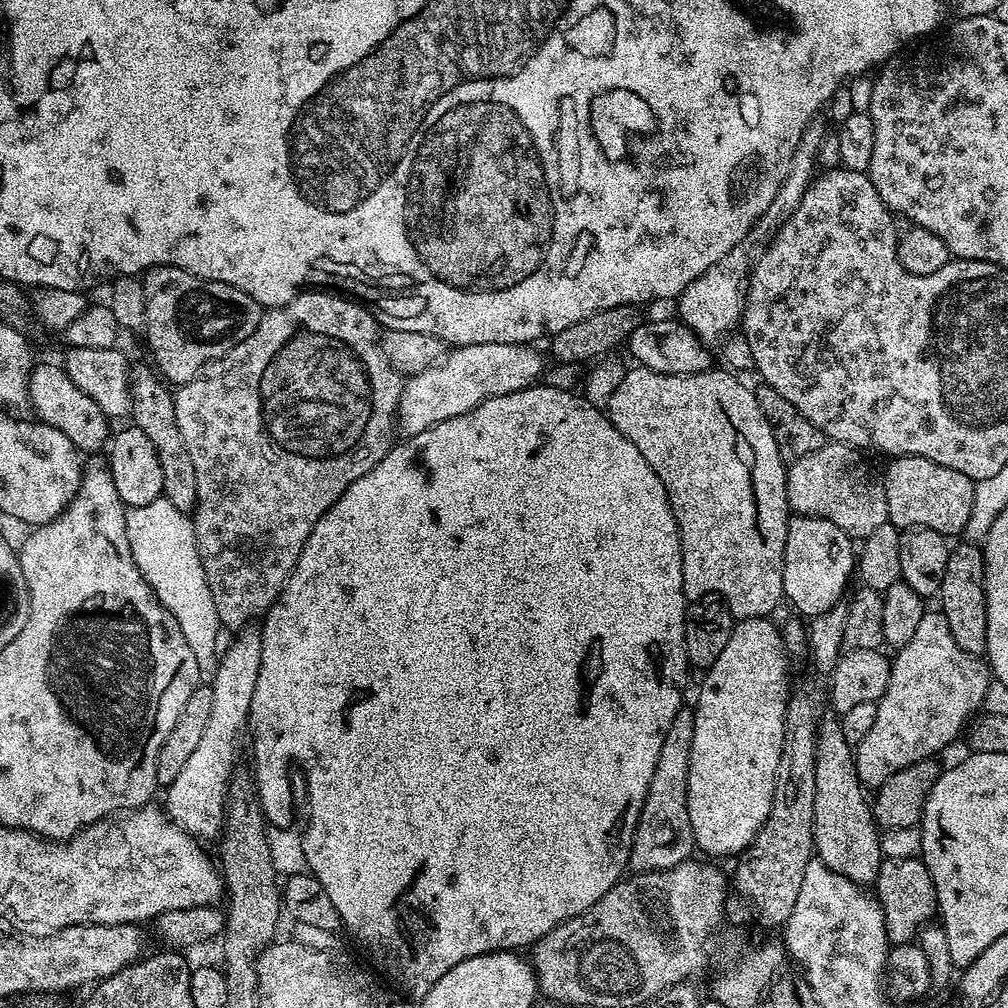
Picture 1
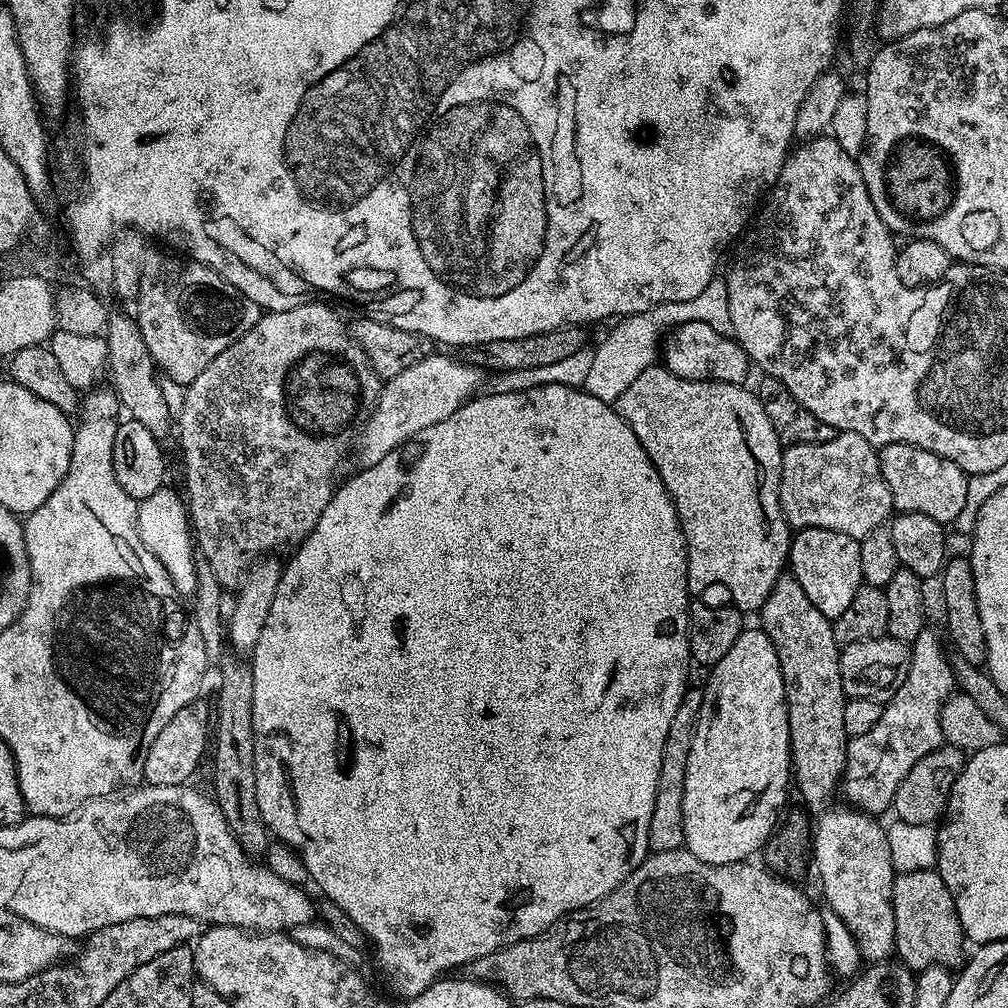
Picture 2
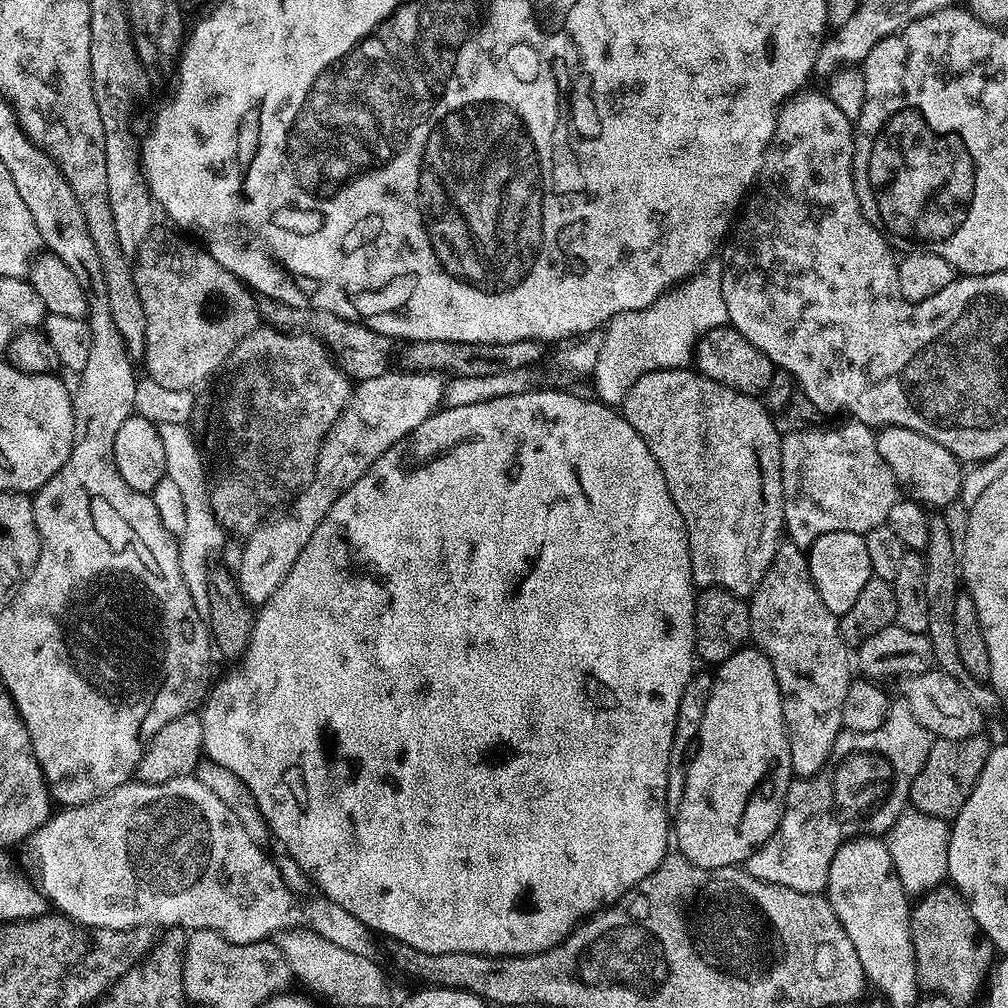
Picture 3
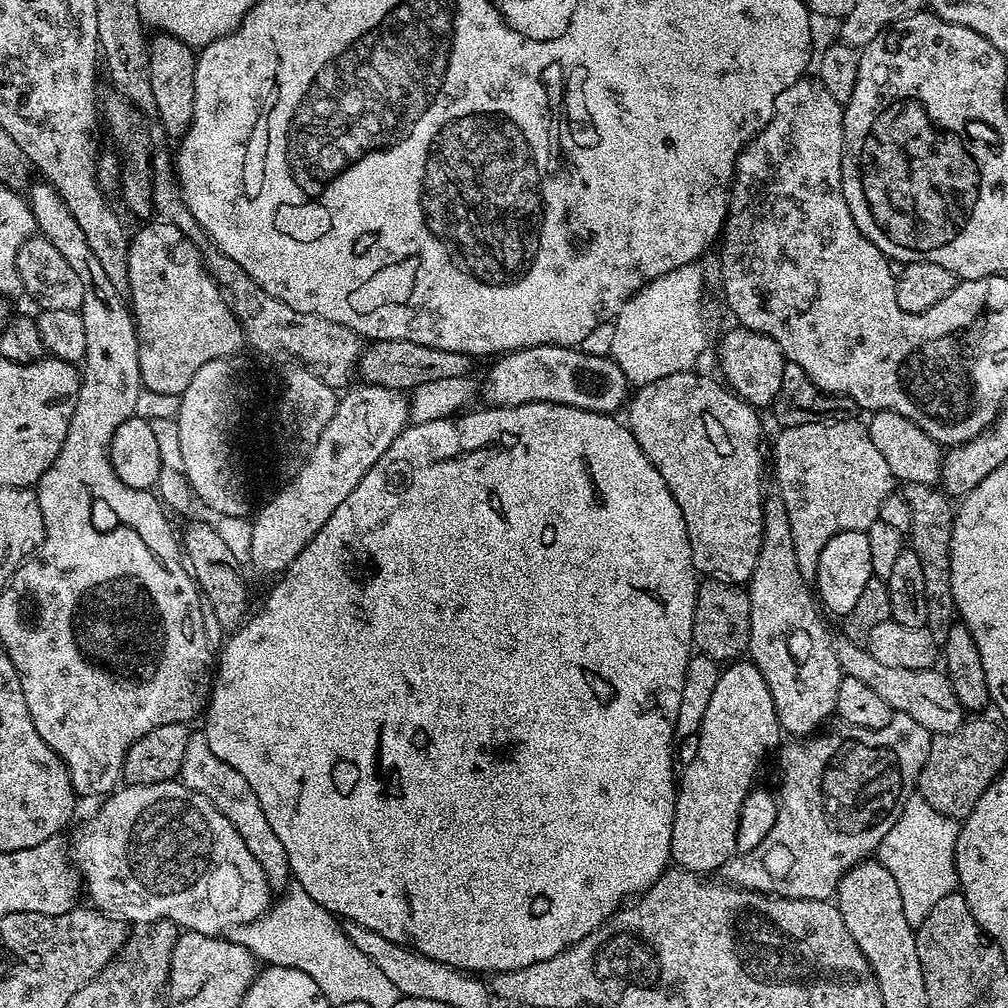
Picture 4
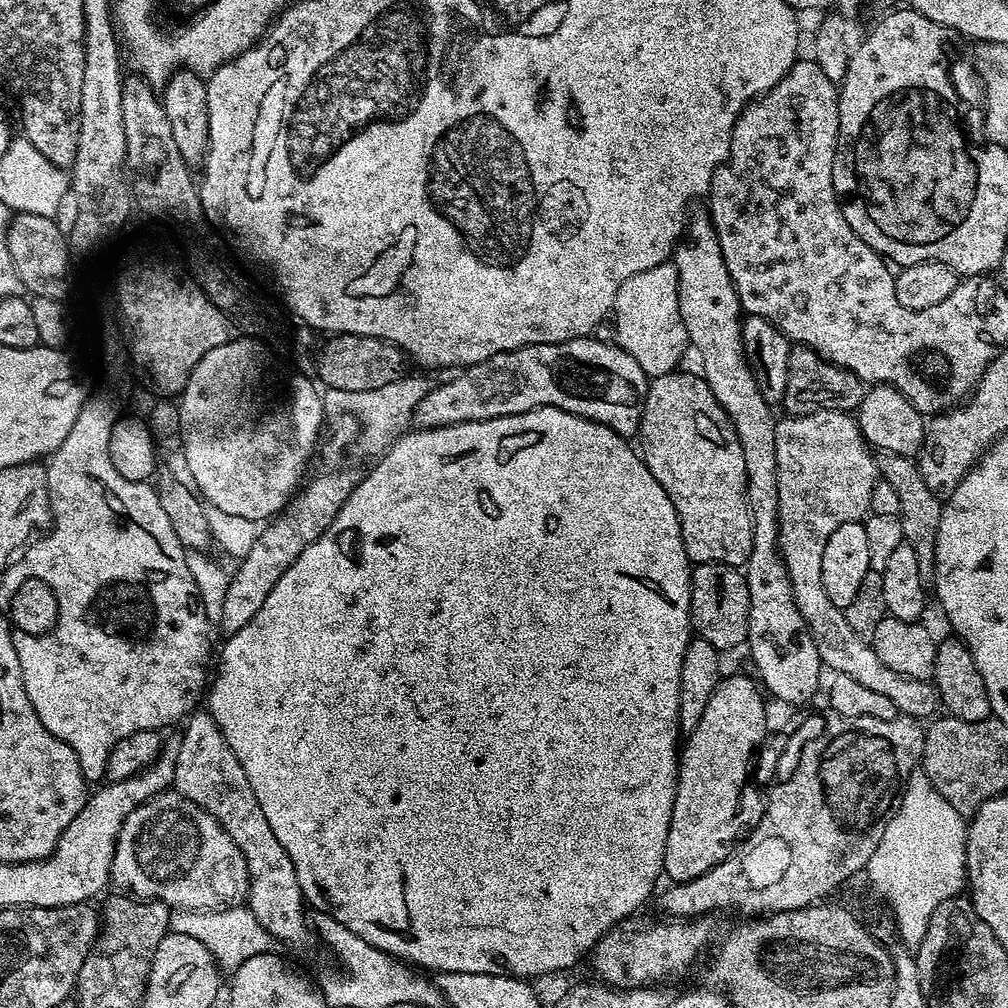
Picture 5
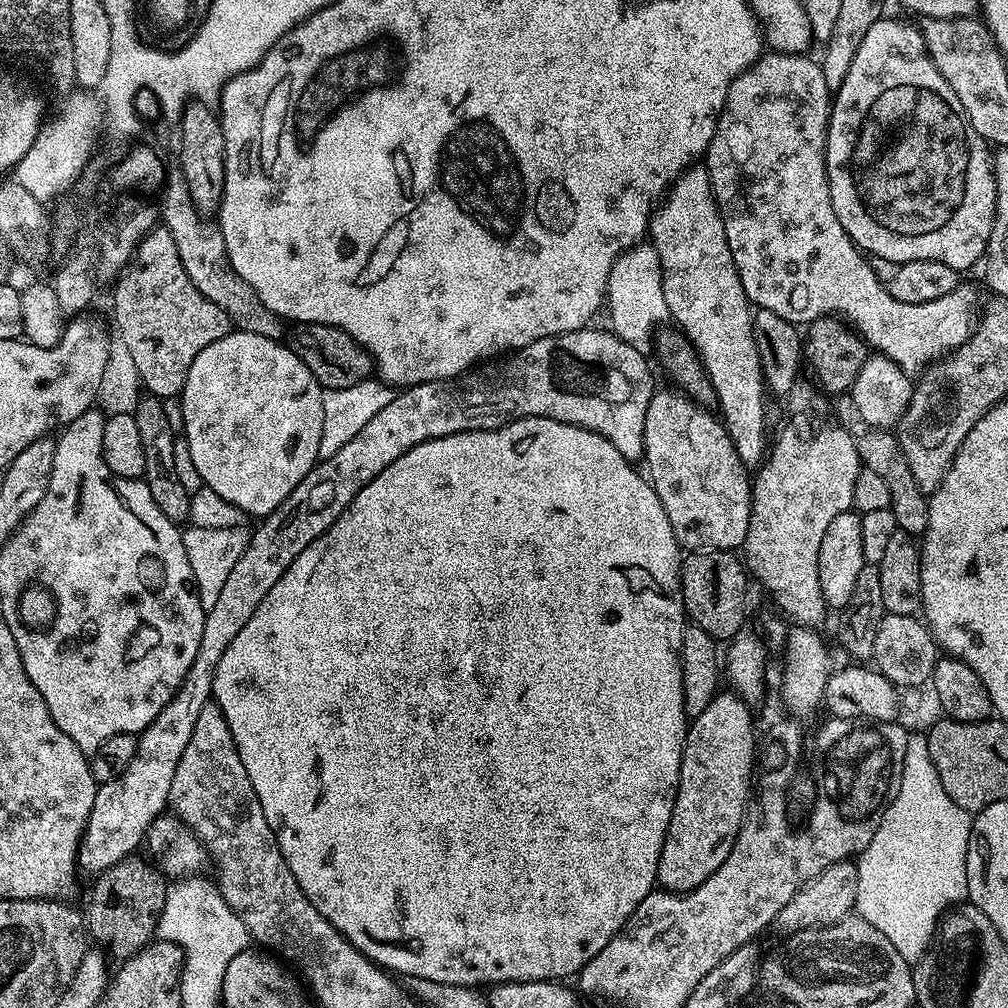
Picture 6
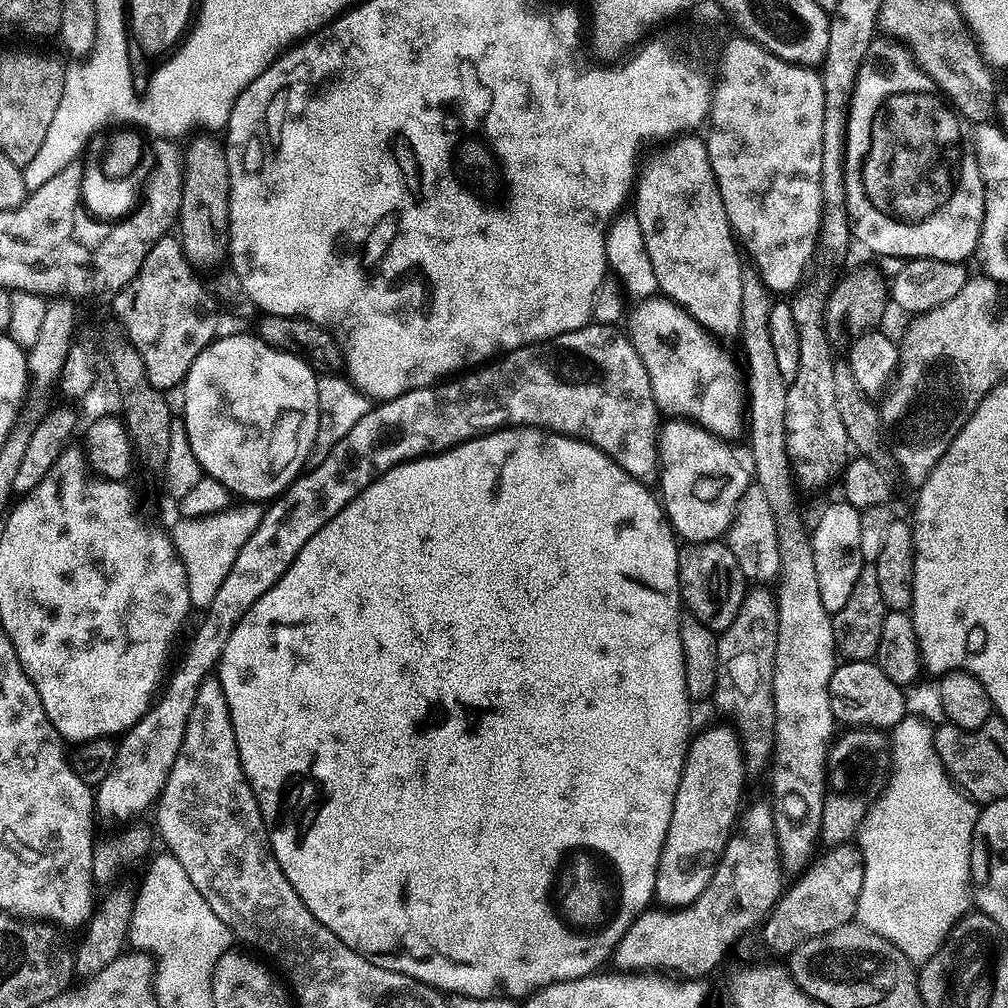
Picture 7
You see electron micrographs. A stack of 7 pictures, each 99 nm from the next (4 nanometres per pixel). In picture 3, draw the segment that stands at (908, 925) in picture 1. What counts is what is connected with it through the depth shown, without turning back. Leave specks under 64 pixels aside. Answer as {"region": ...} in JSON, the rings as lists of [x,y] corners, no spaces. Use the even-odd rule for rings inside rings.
{"region":[[[945,882],[923,893],[920,900],[911,905],[910,908],[910,934],[914,948],[914,958],[916,959],[917,981],[929,993],[939,994],[948,997],[953,1002],[968,1000],[981,987],[982,981],[987,977],[994,963],[994,949],[987,936],[980,931],[978,922],[968,913],[966,902],[960,893],[952,887],[951,883]]]}

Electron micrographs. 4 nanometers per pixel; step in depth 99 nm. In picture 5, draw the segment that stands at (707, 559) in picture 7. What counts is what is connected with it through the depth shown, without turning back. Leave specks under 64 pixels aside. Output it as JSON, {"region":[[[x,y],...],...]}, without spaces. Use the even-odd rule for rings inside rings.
{"region":[[[697,564],[692,569],[692,628],[699,639],[721,650],[736,648],[748,638],[750,590],[748,577],[731,564]]]}

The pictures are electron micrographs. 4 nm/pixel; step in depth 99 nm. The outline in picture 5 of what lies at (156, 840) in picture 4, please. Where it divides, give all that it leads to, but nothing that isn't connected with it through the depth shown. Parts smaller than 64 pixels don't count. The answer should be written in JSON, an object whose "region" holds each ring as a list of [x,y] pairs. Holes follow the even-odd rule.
{"region":[[[175,790],[159,792],[152,796],[142,806],[138,806],[126,818],[126,822],[120,831],[120,837],[116,840],[116,854],[112,859],[112,874],[110,877],[113,885],[117,884],[117,889],[131,894],[133,897],[141,900],[162,900],[165,904],[176,910],[211,910],[214,908],[223,908],[225,906],[236,906],[241,903],[248,895],[248,860],[238,850],[238,846],[226,834],[226,830],[220,823],[213,818],[206,810],[199,808],[194,802],[190,802],[182,793]]]}

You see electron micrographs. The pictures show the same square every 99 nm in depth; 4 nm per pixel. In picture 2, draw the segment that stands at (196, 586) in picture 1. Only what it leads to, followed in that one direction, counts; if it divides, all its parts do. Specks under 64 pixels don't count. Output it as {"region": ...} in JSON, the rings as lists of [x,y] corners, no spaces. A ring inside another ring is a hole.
{"region":[[[165,486],[154,490],[150,498],[139,501],[136,510],[136,525],[146,550],[150,550],[150,554],[154,554],[158,562],[162,562],[162,566],[170,574],[181,597],[188,598],[196,590],[198,552],[194,547],[194,533],[185,497],[179,491],[177,492],[171,486]]]}

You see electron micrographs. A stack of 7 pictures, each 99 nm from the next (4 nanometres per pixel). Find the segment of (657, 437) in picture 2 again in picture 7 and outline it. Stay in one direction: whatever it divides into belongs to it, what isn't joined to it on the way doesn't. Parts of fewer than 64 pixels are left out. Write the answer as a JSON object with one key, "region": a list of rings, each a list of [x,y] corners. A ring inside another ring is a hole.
{"region":[[[687,418],[665,419],[659,441],[659,495],[677,537],[684,542],[720,540],[731,526],[736,504],[750,483],[750,472],[745,461],[743,464],[732,453],[728,445],[731,443]]]}

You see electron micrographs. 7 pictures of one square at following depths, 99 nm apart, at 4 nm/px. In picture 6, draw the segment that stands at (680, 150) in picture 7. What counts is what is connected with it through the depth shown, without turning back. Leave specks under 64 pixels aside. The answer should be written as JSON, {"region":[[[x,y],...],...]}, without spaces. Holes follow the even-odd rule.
{"region":[[[707,167],[685,168],[671,188],[667,189],[666,195],[650,217],[650,243],[656,248],[657,256],[661,260],[668,315],[680,323],[677,324],[679,331],[687,336],[700,357],[708,381],[712,383],[715,403],[720,403],[719,415],[722,417],[724,429],[728,431],[738,450],[738,458],[745,468],[759,469],[765,463],[764,451],[768,448],[768,412],[764,409],[765,367],[760,363],[756,339],[752,336],[754,312],[748,295],[742,290],[738,270],[732,261],[730,246],[726,242],[726,230],[712,193]]]}

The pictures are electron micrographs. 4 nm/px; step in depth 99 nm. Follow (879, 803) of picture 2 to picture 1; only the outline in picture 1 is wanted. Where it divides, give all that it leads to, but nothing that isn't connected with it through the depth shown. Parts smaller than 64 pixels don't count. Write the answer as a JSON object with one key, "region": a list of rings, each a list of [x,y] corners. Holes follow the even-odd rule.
{"region":[[[939,610],[925,611],[910,642],[906,642],[906,646],[902,646],[891,657],[890,663],[890,682],[883,698],[876,705],[878,718],[870,734],[866,734],[866,738],[862,738],[862,742],[854,748],[856,773],[861,784],[868,790],[881,788],[895,772],[906,766],[935,757],[935,752],[942,751],[959,732],[961,735],[965,731],[969,721],[981,711],[980,703],[988,696],[990,669],[987,663],[966,654],[966,650],[954,642],[954,634],[950,634],[950,622],[946,622],[943,612]]]}

